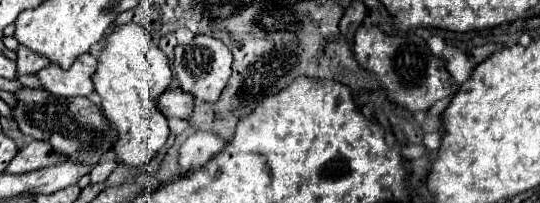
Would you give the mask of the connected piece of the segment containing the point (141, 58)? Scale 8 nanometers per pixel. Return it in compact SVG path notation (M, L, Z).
M125 23L113 27L107 35L103 49L97 55L97 67L93 73L95 93L101 97L101 109L107 119L113 121L119 141L115 153L121 163L145 165L165 145L169 127L167 119L157 109L157 97L171 83L171 67L167 55L151 41L145 27L137 23Z

